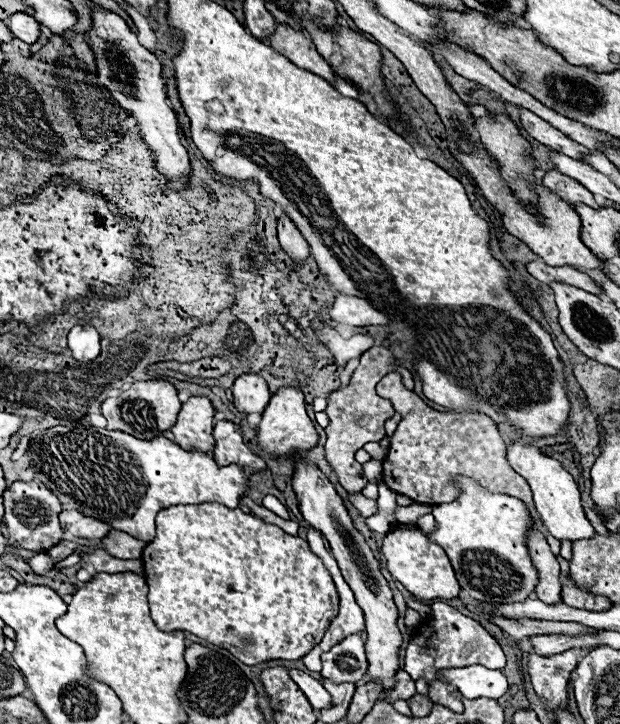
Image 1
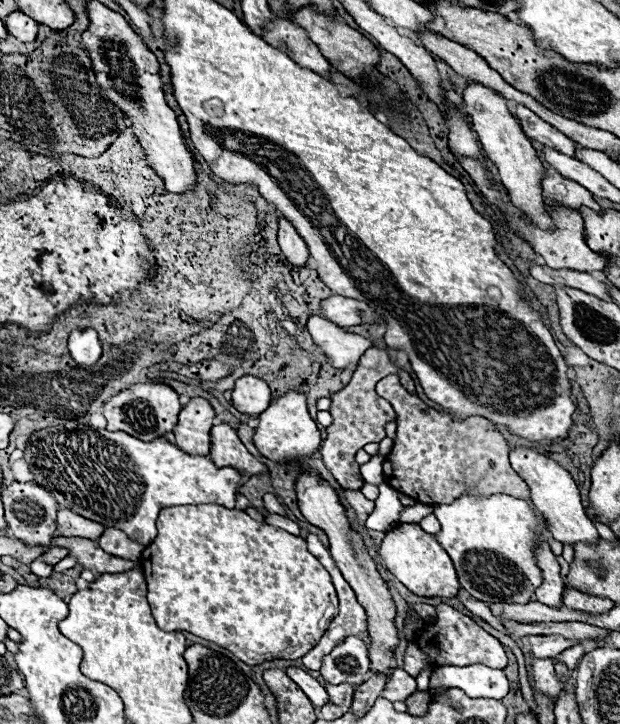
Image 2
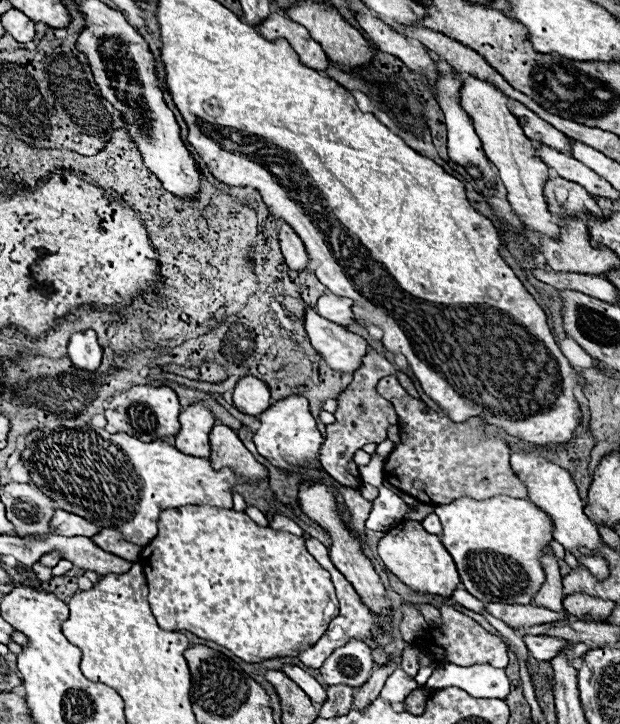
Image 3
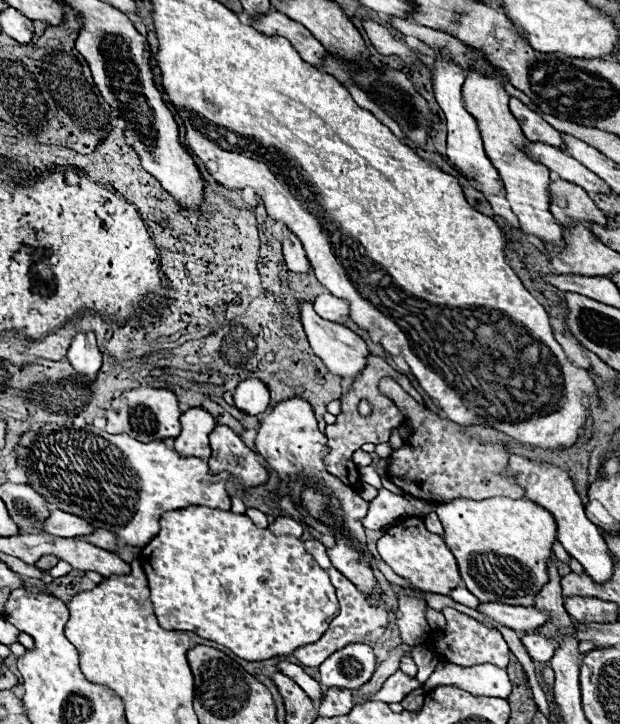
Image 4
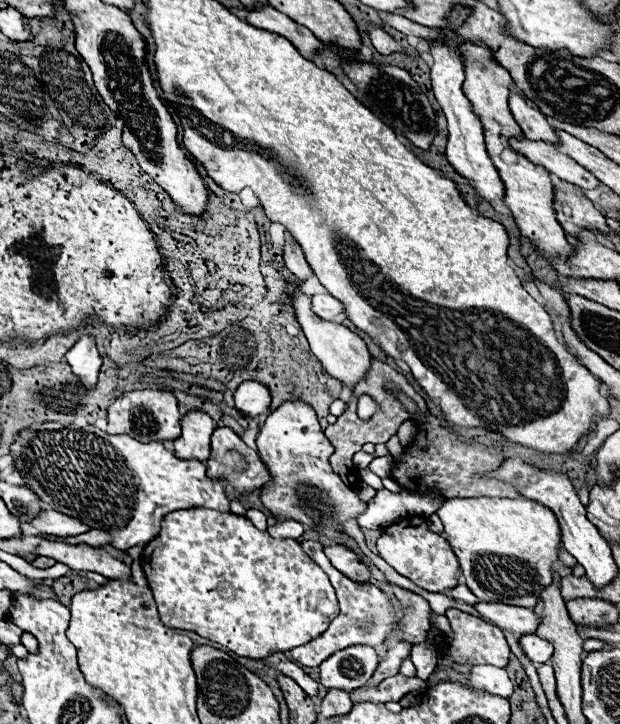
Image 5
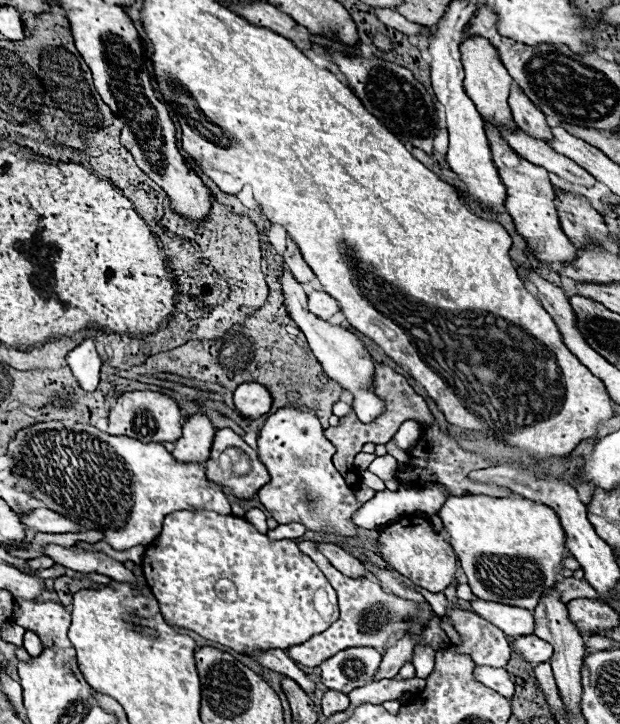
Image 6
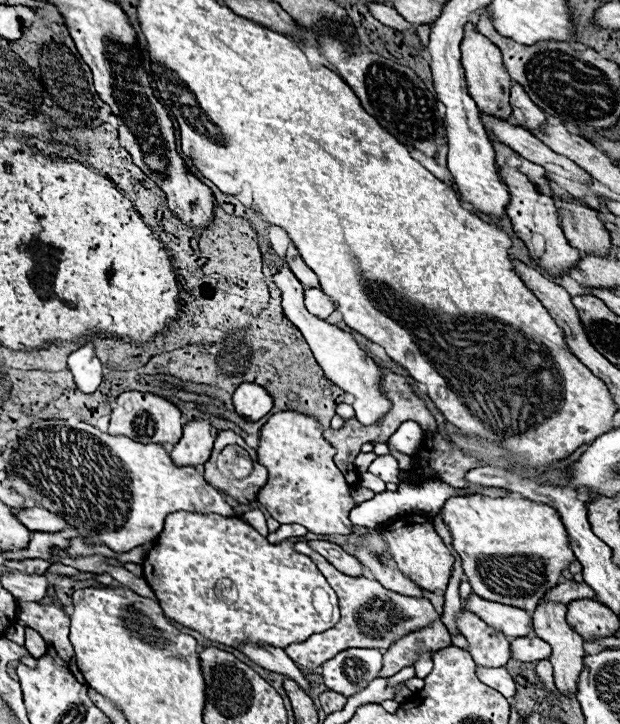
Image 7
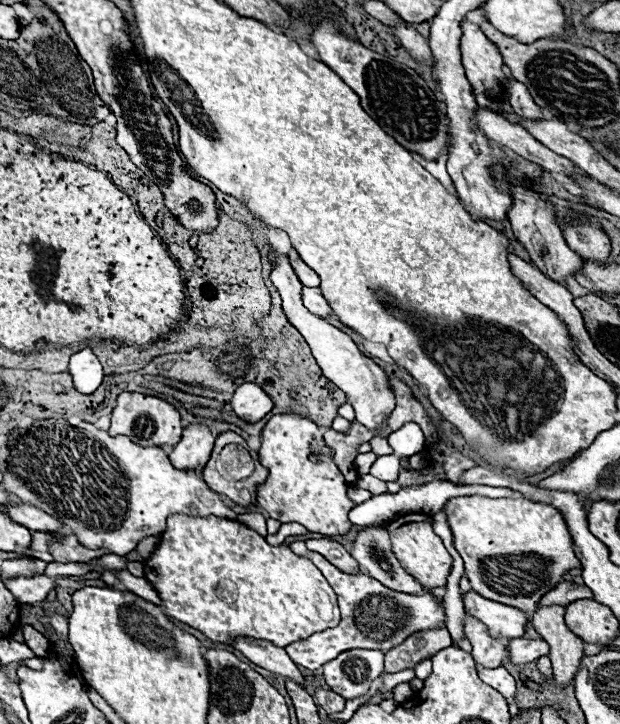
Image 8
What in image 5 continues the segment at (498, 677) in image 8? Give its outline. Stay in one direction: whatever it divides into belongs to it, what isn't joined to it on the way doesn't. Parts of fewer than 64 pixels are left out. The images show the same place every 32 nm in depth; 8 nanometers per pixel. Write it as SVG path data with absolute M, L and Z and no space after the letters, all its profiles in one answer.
M486 664L484 666L474 666L470 670L470 678L466 680L466 684L482 688L486 692L494 692L496 696L506 696L506 698L510 698L512 690L514 690L514 686L512 686L504 668L486 666Z

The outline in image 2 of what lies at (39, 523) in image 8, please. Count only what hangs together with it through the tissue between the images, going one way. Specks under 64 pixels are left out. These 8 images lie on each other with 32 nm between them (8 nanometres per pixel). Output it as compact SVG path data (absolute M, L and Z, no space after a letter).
M60 510L56 514L56 528L62 536L82 536L82 538L98 538L104 532L104 526L94 524L92 520L86 520L84 516L76 516L76 512Z

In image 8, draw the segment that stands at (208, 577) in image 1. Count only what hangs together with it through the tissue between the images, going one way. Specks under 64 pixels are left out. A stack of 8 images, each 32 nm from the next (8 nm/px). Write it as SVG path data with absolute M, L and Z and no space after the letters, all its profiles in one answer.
M170 516L168 526L162 532L162 542L146 560L146 578L158 590L168 616L200 630L214 642L228 644L232 638L250 636L284 648L286 644L304 640L306 636L322 632L340 620L336 594L310 560L294 556L288 544L278 548L270 546L258 532L246 528L238 520L222 520L216 516L206 520Z

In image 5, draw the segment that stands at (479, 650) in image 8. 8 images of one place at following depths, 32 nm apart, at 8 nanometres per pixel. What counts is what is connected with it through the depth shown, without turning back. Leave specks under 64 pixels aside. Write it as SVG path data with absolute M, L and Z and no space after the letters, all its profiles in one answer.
M448 608L446 618L450 620L450 626L454 630L454 636L446 638L438 650L440 652L450 652L452 656L456 656L456 660L470 660L472 664L490 664L490 666L498 666L498 668L506 668L508 658L510 658L510 646L504 638L504 632L500 628L496 628L494 624L476 618L472 614L460 612L456 608Z

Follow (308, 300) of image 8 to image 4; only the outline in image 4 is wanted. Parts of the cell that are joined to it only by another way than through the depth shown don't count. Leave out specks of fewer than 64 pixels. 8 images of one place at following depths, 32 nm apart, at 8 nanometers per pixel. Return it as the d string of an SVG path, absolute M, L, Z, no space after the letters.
M328 292L316 296L314 310L318 316L322 316L330 322L344 322L348 318L348 304L344 300L338 300L336 296L330 296Z

